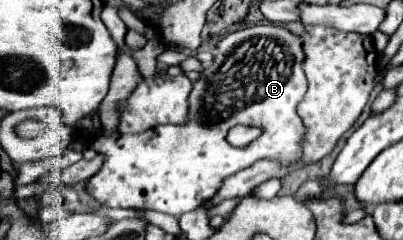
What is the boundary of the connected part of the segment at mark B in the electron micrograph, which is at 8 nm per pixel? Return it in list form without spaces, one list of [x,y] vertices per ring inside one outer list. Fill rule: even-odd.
[[[257,24],[227,34],[217,42],[213,64],[203,70],[203,76],[197,82],[193,82],[187,102],[187,122],[157,126],[141,134],[111,134],[93,140],[91,148],[105,154],[105,162],[101,170],[89,180],[89,194],[95,196],[99,204],[109,208],[149,208],[179,218],[181,214],[195,210],[199,204],[211,198],[225,176],[235,174],[257,160],[269,158],[281,166],[297,162],[305,140],[305,124],[295,114],[297,100],[301,100],[307,92],[305,72],[301,70],[303,62],[305,54],[301,50],[301,38],[283,26]],[[237,124],[257,126],[263,132],[247,148],[233,148],[227,142],[227,132]]]

